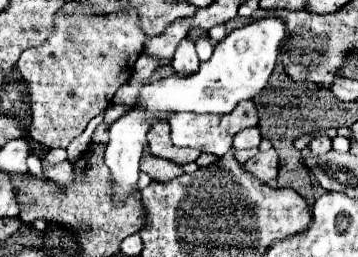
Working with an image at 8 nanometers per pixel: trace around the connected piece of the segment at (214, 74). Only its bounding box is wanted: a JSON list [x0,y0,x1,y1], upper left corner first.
[104,17,286,203]

